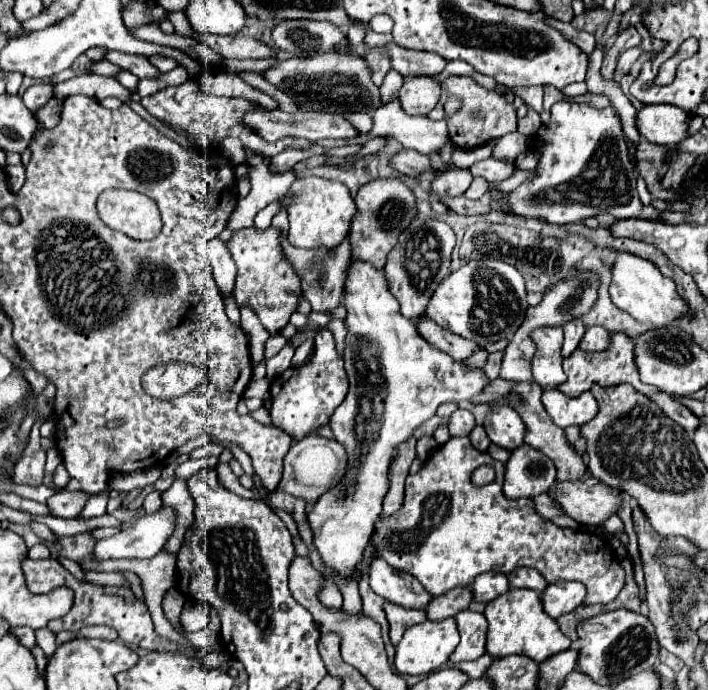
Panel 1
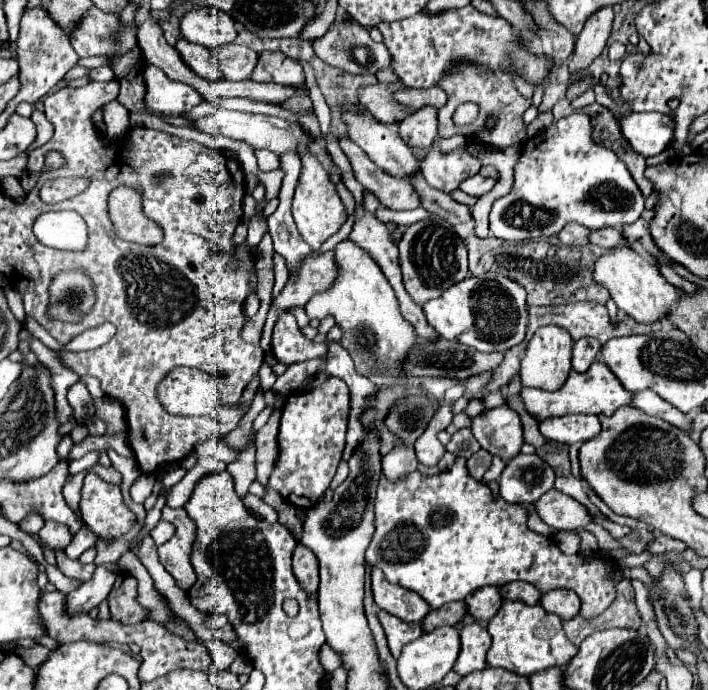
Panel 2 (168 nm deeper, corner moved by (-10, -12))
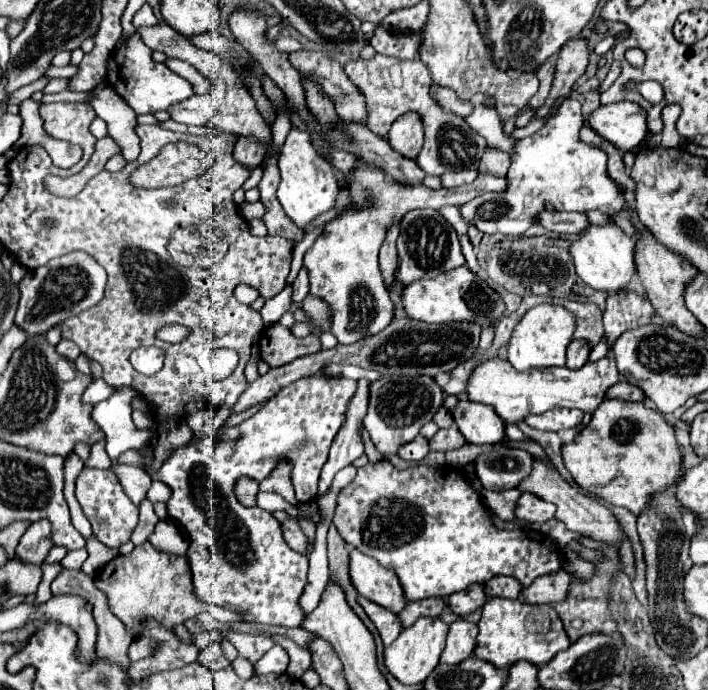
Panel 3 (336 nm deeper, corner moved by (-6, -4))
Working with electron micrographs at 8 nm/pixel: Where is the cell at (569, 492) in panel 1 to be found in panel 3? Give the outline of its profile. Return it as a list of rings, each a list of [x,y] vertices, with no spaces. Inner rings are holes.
[[[528,492],[518,498],[516,508],[514,508],[516,518],[526,520],[526,522],[548,522],[554,518],[554,512],[556,512],[554,504],[544,502],[538,496],[528,494]]]

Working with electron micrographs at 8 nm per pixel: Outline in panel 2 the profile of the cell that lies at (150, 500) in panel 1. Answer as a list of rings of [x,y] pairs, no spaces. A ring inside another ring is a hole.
[[[160,520],[160,522],[156,524],[156,528],[150,532],[150,536],[152,536],[152,538],[154,538],[154,542],[160,546],[160,544],[168,542],[168,540],[174,536],[174,526],[172,526],[170,522]]]

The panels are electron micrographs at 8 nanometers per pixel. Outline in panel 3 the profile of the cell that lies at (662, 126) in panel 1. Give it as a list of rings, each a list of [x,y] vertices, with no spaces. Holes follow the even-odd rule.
[[[614,102],[596,108],[588,116],[588,126],[622,152],[640,146],[648,132],[646,114],[634,102]]]

